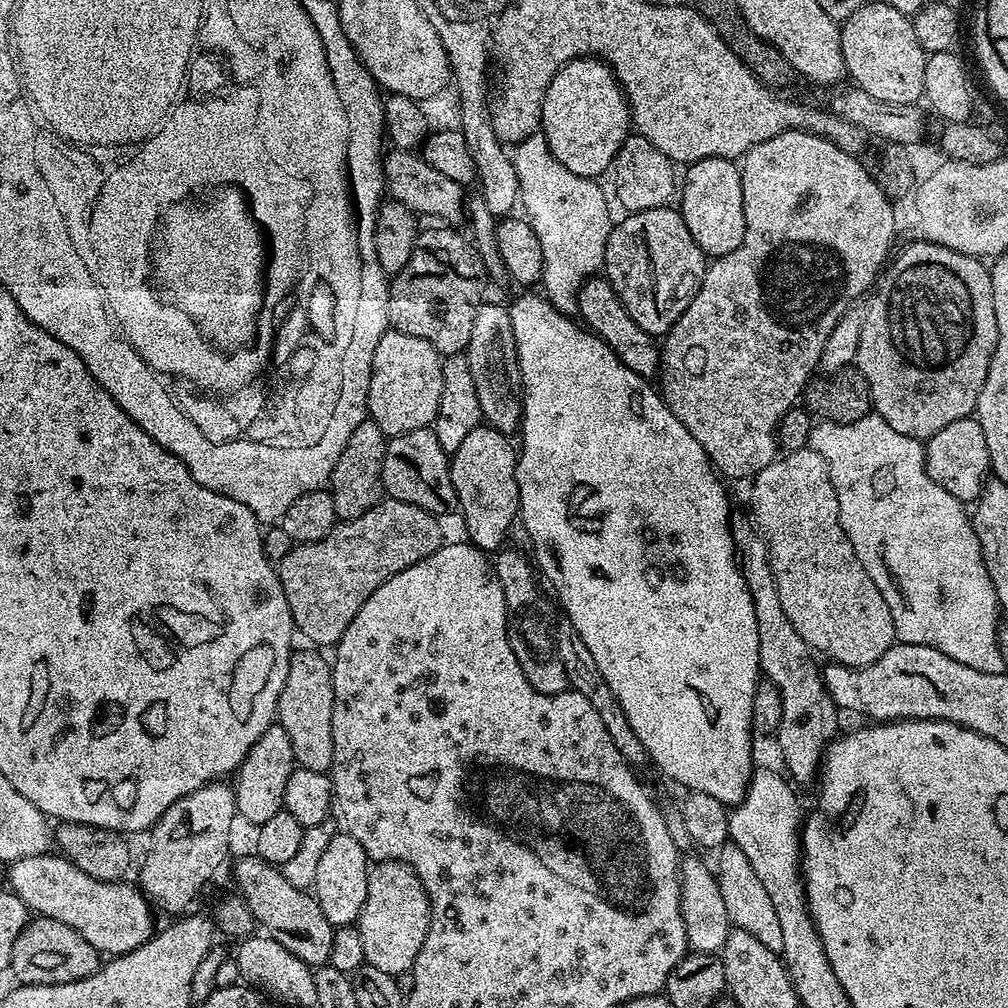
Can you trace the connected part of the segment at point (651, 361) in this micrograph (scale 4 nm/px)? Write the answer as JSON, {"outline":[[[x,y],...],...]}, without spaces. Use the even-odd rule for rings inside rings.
{"outline":[[[597,274],[581,286],[576,307],[579,319],[596,335],[602,337],[610,346],[610,350],[618,354],[620,361],[630,366],[630,370],[634,370],[634,374],[652,378],[659,373],[661,345],[647,332],[643,332],[634,322],[634,318],[630,318],[630,314],[617,298],[612,283],[603,275]]]}

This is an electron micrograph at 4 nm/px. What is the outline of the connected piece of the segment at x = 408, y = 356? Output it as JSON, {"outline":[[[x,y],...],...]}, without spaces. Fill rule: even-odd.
{"outline":[[[387,331],[374,352],[372,373],[370,374],[368,415],[391,438],[410,434],[410,430],[427,428],[438,414],[438,402],[442,398],[442,357],[440,353],[422,338],[413,338],[410,334]]]}

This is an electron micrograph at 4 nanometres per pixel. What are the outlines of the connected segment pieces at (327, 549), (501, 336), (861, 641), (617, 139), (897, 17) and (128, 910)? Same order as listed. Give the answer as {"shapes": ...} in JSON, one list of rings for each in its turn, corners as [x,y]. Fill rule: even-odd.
{"shapes":[[[[384,498],[366,510],[366,514],[337,523],[330,534],[326,534],[326,538],[309,544],[296,544],[290,554],[286,554],[286,558],[278,564],[282,590],[290,606],[293,629],[299,635],[301,632],[312,643],[309,645],[336,645],[342,634],[346,634],[346,626],[354,622],[354,614],[362,610],[362,602],[366,602],[366,598],[370,598],[370,594],[374,594],[382,582],[394,578],[394,574],[402,574],[402,570],[422,562],[422,558],[430,558],[430,554],[439,550],[442,543],[440,524],[441,521],[432,513],[418,506],[410,506],[410,502]]],[[[491,302],[481,304],[474,314],[466,355],[470,362],[470,374],[474,377],[474,387],[478,389],[478,402],[482,406],[484,420],[500,432],[515,433],[522,419],[524,398],[520,390],[520,367],[514,330],[510,322],[510,311],[505,305],[503,308]]],[[[810,447],[785,451],[762,469],[751,484],[750,515],[768,542],[768,557],[778,586],[778,598],[782,598],[782,610],[786,610],[786,618],[790,618],[794,630],[802,634],[813,653],[828,656],[824,658],[845,664],[847,668],[865,668],[878,662],[896,640],[894,618],[890,606],[886,606],[886,598],[882,598],[882,590],[878,590],[874,578],[866,574],[862,562],[858,562],[858,554],[854,554],[854,546],[850,546],[850,538],[846,538],[842,530],[838,494],[834,494],[830,470],[822,454]]],[[[582,56],[562,66],[544,91],[540,131],[554,158],[558,158],[566,170],[593,178],[600,178],[607,168],[609,171],[622,142],[630,135],[628,97],[616,81],[611,66],[591,56]]],[[[866,2],[840,30],[847,79],[870,98],[895,104],[916,104],[924,95],[926,53],[914,34],[911,19],[886,2]]],[[[63,854],[27,856],[11,861],[7,868],[7,887],[22,898],[27,908],[41,916],[66,922],[70,930],[78,930],[78,934],[102,954],[120,956],[140,948],[154,934],[153,909],[148,897],[135,883],[100,881],[72,864]]]]}

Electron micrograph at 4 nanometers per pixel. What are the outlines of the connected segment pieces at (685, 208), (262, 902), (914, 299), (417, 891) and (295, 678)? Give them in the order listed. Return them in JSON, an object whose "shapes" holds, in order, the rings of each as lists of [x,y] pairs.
{"shapes":[[[[702,158],[687,165],[682,176],[682,191],[679,193],[678,211],[690,230],[690,238],[698,242],[705,257],[715,258],[730,254],[742,246],[742,234],[746,234],[746,214],[742,202],[742,178],[739,167],[726,158]]],[[[255,854],[244,856],[237,862],[236,884],[240,887],[237,888],[239,895],[243,896],[253,912],[255,923],[265,933],[309,966],[328,964],[334,926],[326,914],[322,914],[322,906],[318,906],[311,891],[290,886],[279,867],[264,863]]],[[[917,239],[913,243],[906,245],[901,250],[900,257],[897,260],[895,257],[887,265],[886,271],[879,277],[874,291],[867,297],[869,300],[865,307],[865,322],[862,325],[861,341],[858,344],[854,364],[866,378],[868,389],[872,395],[875,415],[882,417],[886,426],[898,430],[898,434],[926,442],[934,434],[938,434],[938,430],[942,430],[942,426],[950,426],[950,422],[969,419],[975,413],[976,399],[986,382],[986,374],[990,370],[990,362],[998,342],[998,318],[994,314],[992,274],[989,265],[983,259],[956,253],[954,250],[947,249],[946,246],[931,244],[930,241]]],[[[381,860],[369,867],[366,902],[358,921],[369,965],[395,978],[402,977],[403,972],[404,975],[411,973],[414,958],[418,958],[418,950],[426,942],[431,917],[428,891],[410,865],[400,860]]],[[[293,651],[290,670],[278,698],[276,720],[286,730],[290,746],[294,746],[297,765],[306,770],[328,772],[334,758],[334,686],[332,685],[332,666],[319,656],[319,651]]]]}

